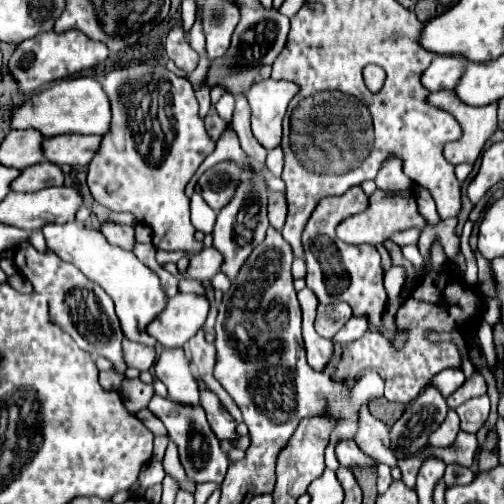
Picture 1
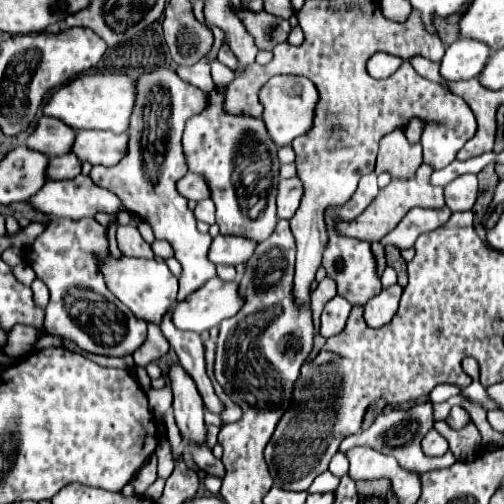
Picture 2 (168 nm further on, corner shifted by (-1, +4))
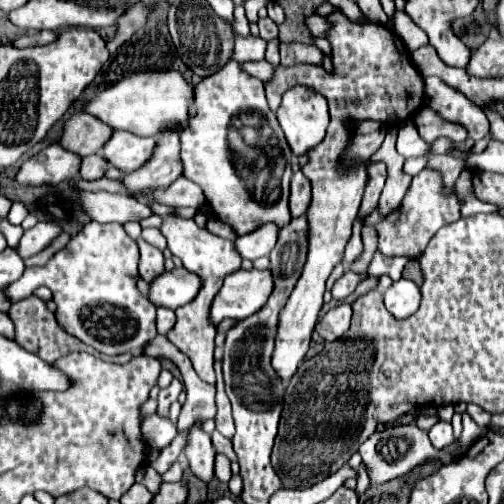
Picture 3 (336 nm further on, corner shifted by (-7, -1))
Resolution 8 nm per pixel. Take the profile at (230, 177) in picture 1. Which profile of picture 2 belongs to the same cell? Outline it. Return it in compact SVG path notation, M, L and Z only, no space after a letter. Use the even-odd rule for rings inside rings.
M187 173L183 179L179 179L177 191L179 191L185 199L189 199L189 201L209 199L209 187L207 187L205 179L201 179L201 175Z

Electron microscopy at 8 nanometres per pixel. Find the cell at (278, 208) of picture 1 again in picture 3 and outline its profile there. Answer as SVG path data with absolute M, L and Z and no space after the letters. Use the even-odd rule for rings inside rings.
M295 172L291 179L291 196L289 196L291 216L303 216L309 208L309 202L311 202L311 184L301 172Z

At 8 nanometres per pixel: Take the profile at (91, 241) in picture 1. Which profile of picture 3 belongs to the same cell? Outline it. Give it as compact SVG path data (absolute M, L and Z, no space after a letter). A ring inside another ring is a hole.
M173 268L173 270L165 270L163 274L159 274L159 278L149 282L149 296L147 296L147 300L151 304L155 304L157 308L163 306L163 308L175 310L175 308L191 302L197 296L199 288L201 288L201 282L199 282L199 278L195 274L187 272L185 268Z

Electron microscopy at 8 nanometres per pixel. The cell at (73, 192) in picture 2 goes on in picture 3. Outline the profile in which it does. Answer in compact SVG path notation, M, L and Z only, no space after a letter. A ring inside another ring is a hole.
M73 188L79 196L79 204L83 204L83 212L95 222L129 222L143 220L151 216L151 210L127 194L111 194L105 190L81 190Z

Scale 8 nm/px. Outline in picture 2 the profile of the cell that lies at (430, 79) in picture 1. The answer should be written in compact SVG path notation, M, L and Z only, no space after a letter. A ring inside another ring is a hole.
M459 37L441 59L441 75L445 79L473 79L483 71L489 55L491 49L485 43Z

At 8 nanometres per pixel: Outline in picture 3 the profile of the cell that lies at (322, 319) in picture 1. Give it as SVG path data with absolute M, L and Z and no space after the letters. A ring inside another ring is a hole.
M341 304L331 308L321 318L321 322L317 324L317 332L327 342L333 342L333 340L339 340L349 330L349 324L351 324L351 304Z

